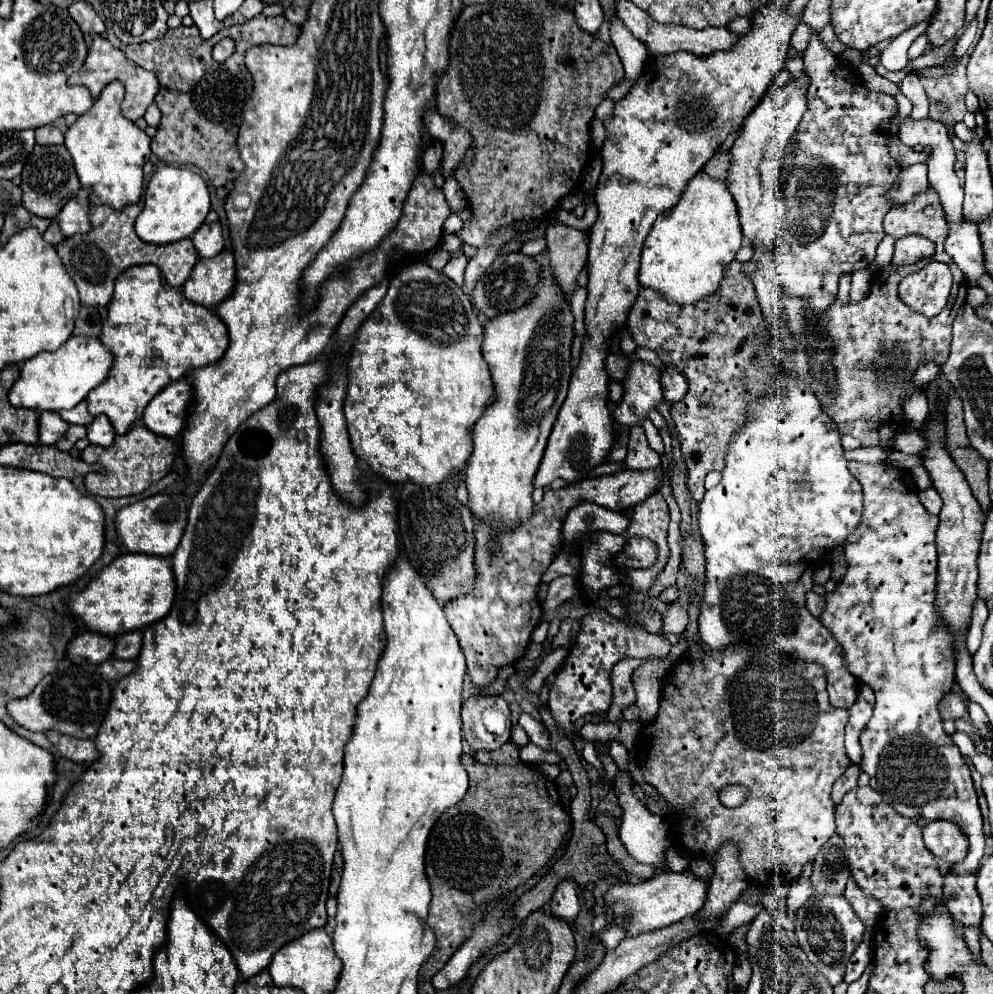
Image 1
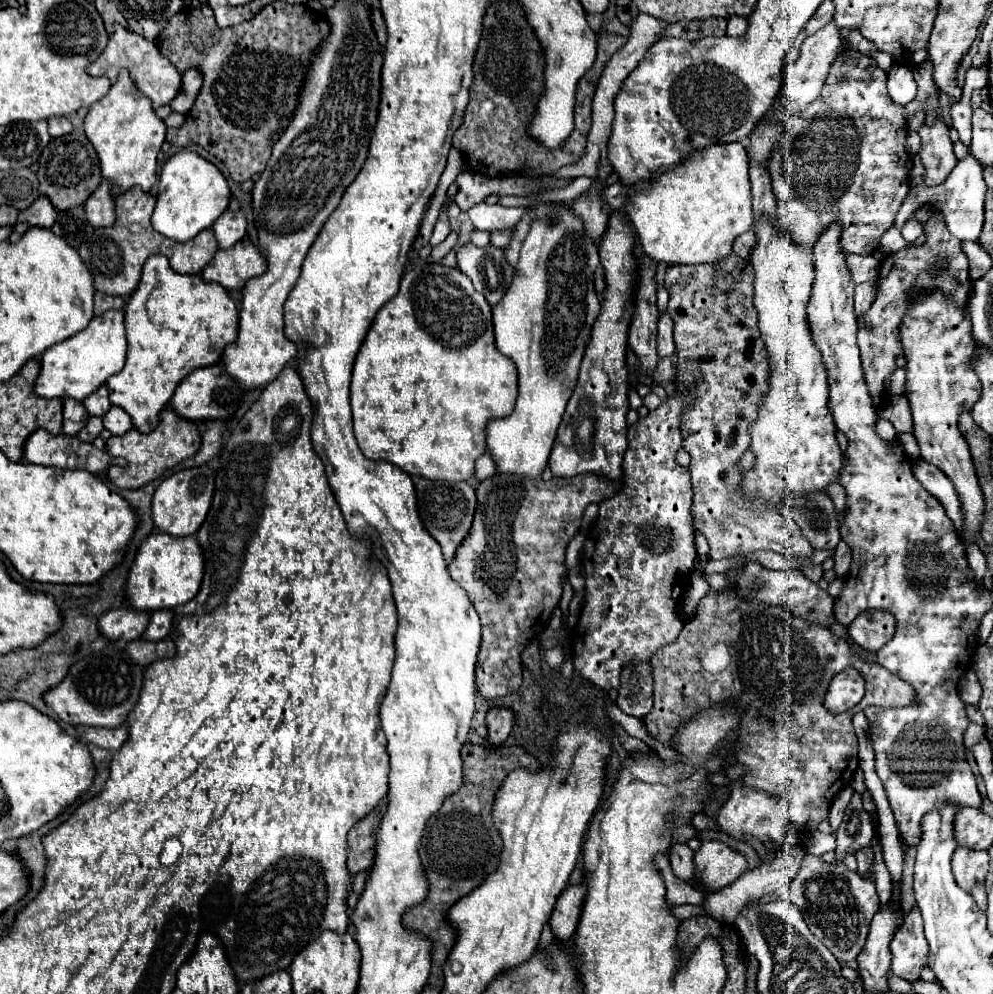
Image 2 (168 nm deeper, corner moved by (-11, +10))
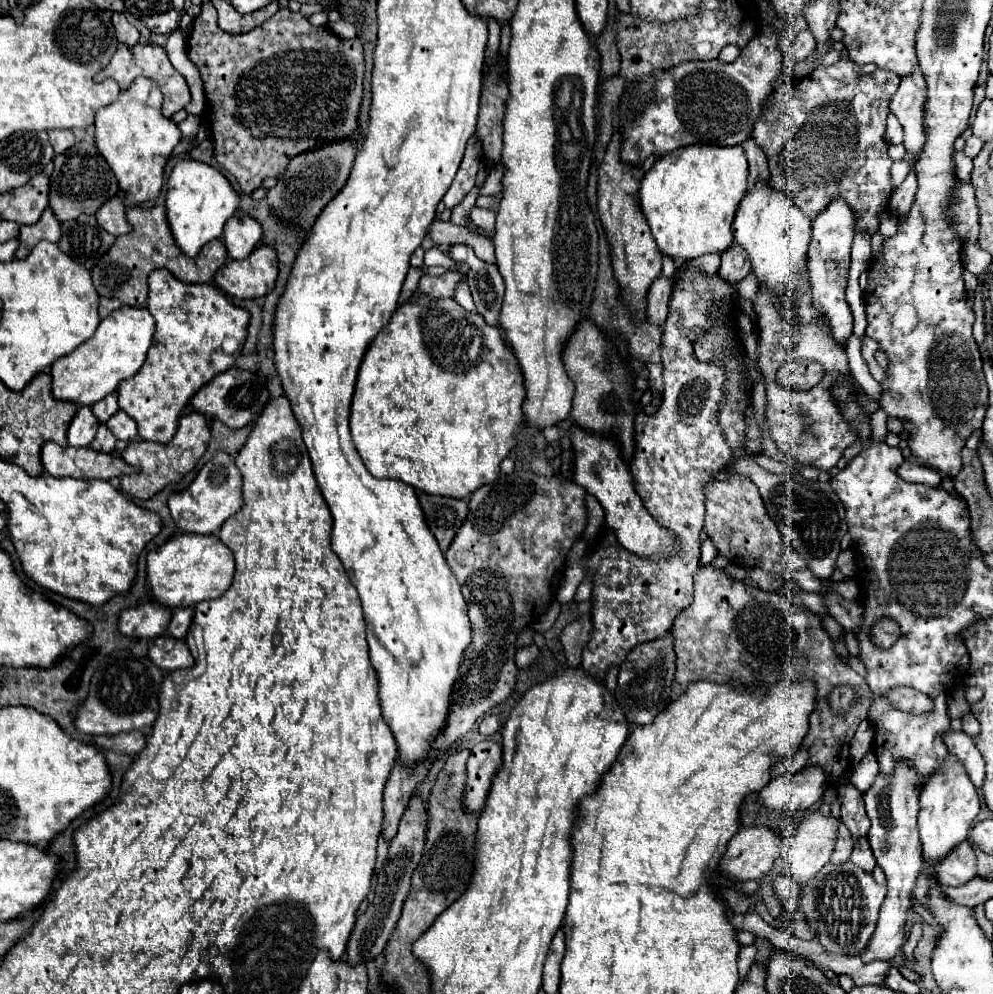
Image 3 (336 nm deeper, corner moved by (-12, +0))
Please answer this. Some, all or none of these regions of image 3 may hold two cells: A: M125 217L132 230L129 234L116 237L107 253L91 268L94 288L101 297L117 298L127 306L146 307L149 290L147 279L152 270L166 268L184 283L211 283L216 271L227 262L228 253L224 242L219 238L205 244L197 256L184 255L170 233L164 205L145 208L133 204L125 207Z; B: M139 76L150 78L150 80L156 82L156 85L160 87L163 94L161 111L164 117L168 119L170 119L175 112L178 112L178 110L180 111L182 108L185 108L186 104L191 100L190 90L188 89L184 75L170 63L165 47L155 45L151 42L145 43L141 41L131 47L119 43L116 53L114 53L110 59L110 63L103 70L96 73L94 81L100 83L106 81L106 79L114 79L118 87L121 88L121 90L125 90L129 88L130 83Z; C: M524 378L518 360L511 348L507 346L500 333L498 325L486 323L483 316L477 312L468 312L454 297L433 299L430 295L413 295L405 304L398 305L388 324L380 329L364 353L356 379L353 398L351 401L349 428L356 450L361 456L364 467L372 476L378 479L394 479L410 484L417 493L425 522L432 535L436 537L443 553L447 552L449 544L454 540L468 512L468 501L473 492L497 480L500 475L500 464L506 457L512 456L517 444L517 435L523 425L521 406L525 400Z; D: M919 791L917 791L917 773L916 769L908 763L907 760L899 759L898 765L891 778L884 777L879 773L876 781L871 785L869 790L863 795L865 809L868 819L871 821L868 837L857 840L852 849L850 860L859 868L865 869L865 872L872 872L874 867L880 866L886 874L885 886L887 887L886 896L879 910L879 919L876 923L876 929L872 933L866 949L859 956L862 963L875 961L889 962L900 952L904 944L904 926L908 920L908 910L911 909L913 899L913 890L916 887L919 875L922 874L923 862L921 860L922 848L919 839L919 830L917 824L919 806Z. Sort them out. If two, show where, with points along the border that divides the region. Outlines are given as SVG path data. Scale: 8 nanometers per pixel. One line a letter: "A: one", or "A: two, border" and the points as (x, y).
A: one
B: one
C: two, border (418, 492), (421, 490), (426, 493), (458, 497), (466, 500)
D: two, border (867, 837), (868, 846), (877, 865)

